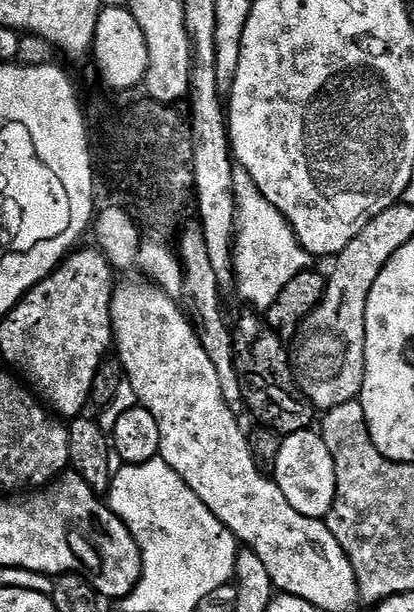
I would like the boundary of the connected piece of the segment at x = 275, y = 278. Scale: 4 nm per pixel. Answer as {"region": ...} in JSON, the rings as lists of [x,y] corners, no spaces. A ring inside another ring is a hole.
{"region":[[[246,176],[235,181],[234,205],[234,281],[236,291],[259,311],[266,310],[285,295],[286,285],[296,275],[309,271],[312,256],[298,242],[298,235],[290,221],[258,190]]]}

